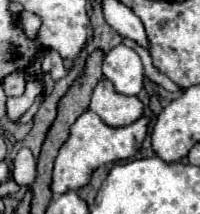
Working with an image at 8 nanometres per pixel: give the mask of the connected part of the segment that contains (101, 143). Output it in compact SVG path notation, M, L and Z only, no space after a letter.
M84 111L70 127L70 137L64 141L64 145L60 147L56 161L54 161L54 171L52 171L52 183L50 183L50 191L56 195L68 193L68 191L78 191L82 187L86 187L90 183L92 173L106 165L106 163L114 163L114 161L124 161L124 159L132 159L146 135L146 127L148 127L148 119L142 117L138 121L134 121L128 127L108 127L94 111Z

